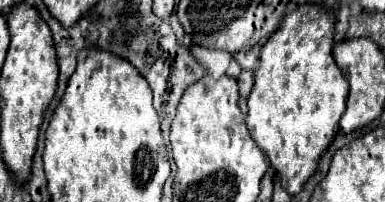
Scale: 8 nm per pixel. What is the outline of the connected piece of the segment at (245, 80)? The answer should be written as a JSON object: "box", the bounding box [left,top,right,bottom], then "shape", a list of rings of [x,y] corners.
{"box":[238,70,254,98],"shape":[[[242,70],[238,76],[238,86],[240,86],[240,96],[248,98],[252,92],[252,86],[254,86],[254,74],[248,70]]]}

